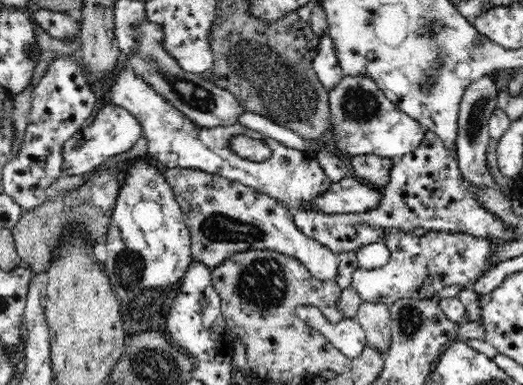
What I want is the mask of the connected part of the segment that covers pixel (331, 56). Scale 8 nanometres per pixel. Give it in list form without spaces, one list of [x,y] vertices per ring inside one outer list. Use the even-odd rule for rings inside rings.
[[[329,32],[324,33],[319,39],[313,58],[313,69],[327,92],[334,90],[335,86],[338,86],[338,83],[345,77],[336,52],[334,52],[334,40],[330,38]]]

